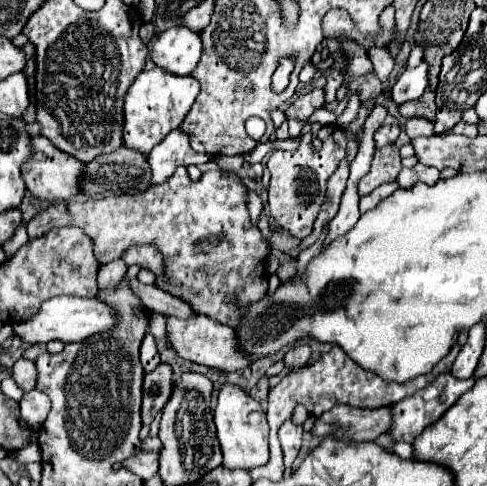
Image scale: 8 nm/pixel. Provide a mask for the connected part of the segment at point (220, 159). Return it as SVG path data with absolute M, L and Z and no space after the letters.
M221 155L221 156L216 156L214 158L214 161L216 164L220 167L221 170L223 171L231 171L232 168L234 168L234 171L238 169L238 167L242 167L241 165L243 164L243 157L242 155L236 155L233 157Z

